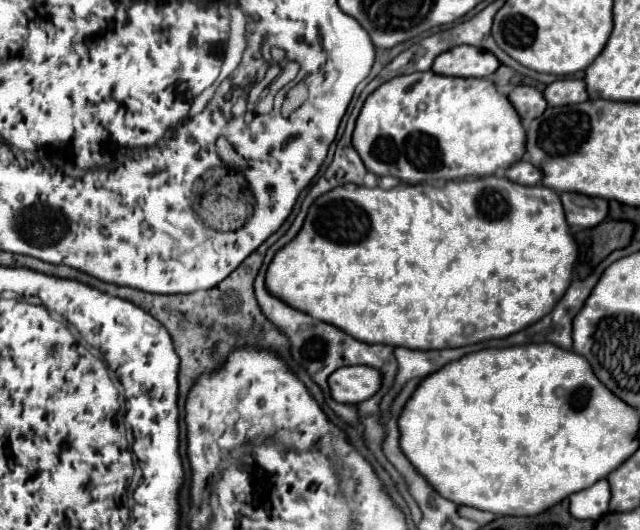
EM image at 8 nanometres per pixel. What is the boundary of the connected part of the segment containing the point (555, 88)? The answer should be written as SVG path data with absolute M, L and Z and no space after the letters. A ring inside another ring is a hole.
M559 79L547 85L545 99L549 105L561 107L561 105L573 105L573 103L587 101L589 95L587 95L587 87L583 79Z

